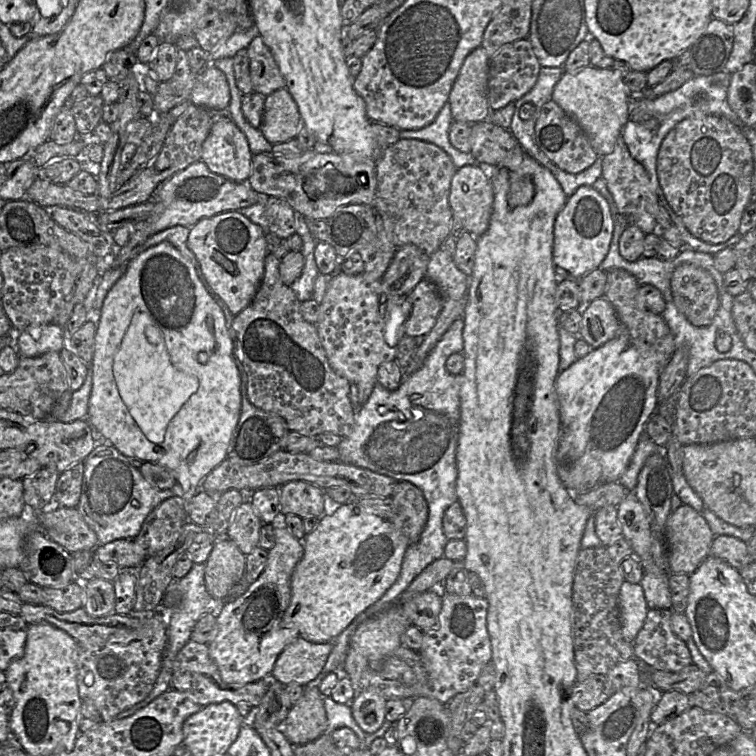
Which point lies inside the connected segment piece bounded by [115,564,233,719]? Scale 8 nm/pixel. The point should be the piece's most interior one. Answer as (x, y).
(195, 602)

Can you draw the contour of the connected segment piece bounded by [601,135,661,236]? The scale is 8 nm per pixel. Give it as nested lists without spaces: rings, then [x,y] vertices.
[[[621,135],[617,138],[613,151],[601,158],[601,177],[605,180],[607,188],[613,197],[617,221],[623,227],[634,225],[645,234],[656,232],[661,236],[654,217],[655,205],[658,202],[656,192],[650,182],[647,171],[630,155]]]

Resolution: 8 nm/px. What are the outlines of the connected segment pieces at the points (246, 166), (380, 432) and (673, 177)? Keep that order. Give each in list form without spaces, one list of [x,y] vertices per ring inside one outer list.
[[[226,113],[222,114],[203,142],[201,161],[217,175],[235,182],[247,182],[252,157],[246,136]]]
[[[463,318],[455,320],[423,365],[405,376],[396,390],[389,391],[377,383],[356,413],[352,432],[343,437],[337,446],[338,461],[389,476],[396,481],[410,482],[423,492],[428,504],[427,523],[419,540],[406,549],[397,580],[376,603],[354,619],[355,623],[366,621],[397,603],[410,583],[428,565],[444,555],[449,540],[443,532],[443,516],[446,509],[457,501],[456,450],[460,433],[460,389],[463,383],[462,373],[449,374],[445,363],[451,354],[462,353],[464,325]]]
[[[722,115],[686,118],[663,139],[657,177],[665,198],[696,238],[719,244],[734,236],[751,197],[753,154],[749,142]]]

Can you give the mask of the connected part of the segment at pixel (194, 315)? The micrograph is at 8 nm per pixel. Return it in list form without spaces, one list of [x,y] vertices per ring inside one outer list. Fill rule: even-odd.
[[[164,241],[155,246],[152,246],[148,248],[147,250],[140,252],[135,258],[133,258],[131,261],[127,263],[127,265],[125,266],[124,274],[112,286],[112,288],[109,290],[103,302],[99,319],[96,325],[95,336],[94,336],[94,349],[93,349],[93,356],[91,360],[92,388],[91,388],[91,394],[89,398],[88,413],[86,416],[86,420],[94,429],[96,435],[102,438],[102,441],[107,441],[111,443],[112,446],[114,446],[121,454],[125,455],[126,457],[128,458],[136,457],[142,460],[143,462],[157,463],[169,469],[177,480],[177,484],[172,488],[175,495],[182,497],[185,500],[185,502],[188,503],[190,502],[192,497],[200,490],[200,484],[206,478],[206,476],[213,469],[215,469],[219,464],[221,464],[224,460],[227,459],[227,451],[228,451],[229,443],[231,440],[231,436],[240,418],[241,400],[242,400],[241,392],[240,392],[241,378],[240,378],[239,371],[234,360],[233,351],[234,351],[234,341],[229,336],[224,313],[222,309],[219,307],[219,305],[215,302],[215,300],[211,297],[211,295],[209,295],[209,292],[205,290],[204,286],[202,285],[201,281],[198,278],[198,275],[191,261],[188,258],[186,258],[184,255],[182,255],[181,252],[177,250],[170,242]],[[150,326],[154,326],[159,330],[160,335],[159,335],[158,343],[155,343],[155,344],[151,343],[146,336],[146,329],[147,327],[150,327]],[[200,352],[205,352],[208,355],[207,363],[201,364],[198,362],[197,359],[198,359],[198,354]]]

